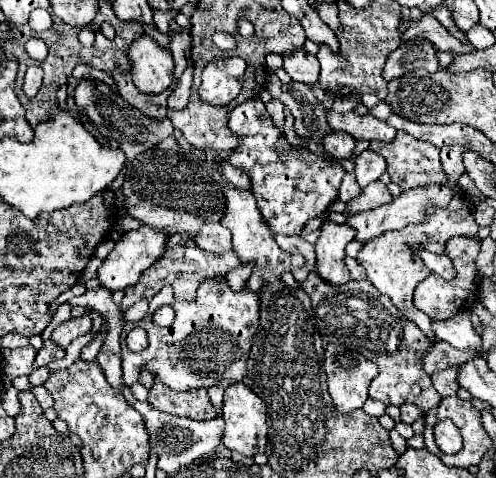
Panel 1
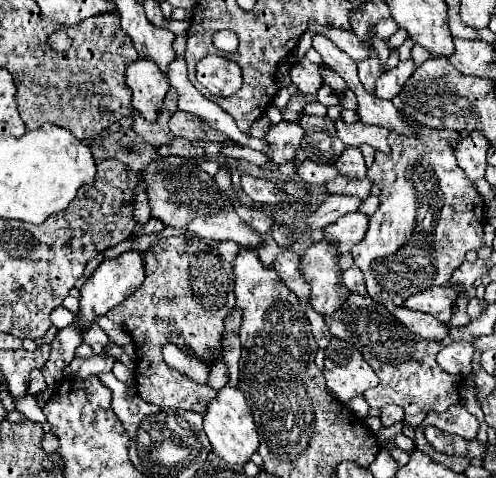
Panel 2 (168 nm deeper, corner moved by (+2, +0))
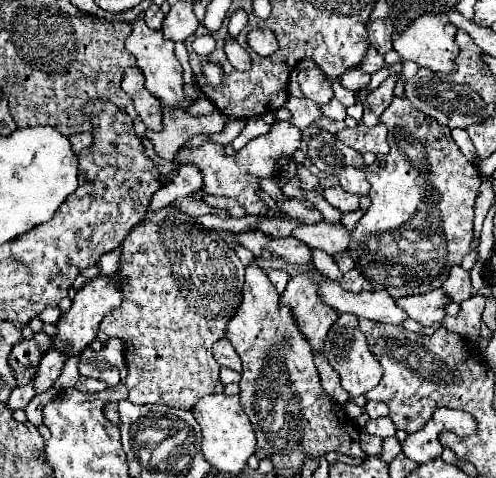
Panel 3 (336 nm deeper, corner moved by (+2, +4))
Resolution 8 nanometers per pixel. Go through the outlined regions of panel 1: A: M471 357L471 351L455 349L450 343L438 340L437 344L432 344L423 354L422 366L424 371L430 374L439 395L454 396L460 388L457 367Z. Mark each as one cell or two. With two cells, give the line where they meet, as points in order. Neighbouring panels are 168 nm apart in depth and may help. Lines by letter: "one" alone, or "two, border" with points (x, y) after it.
A: two, border (456, 367), (454, 365), (448, 366), (430, 374)

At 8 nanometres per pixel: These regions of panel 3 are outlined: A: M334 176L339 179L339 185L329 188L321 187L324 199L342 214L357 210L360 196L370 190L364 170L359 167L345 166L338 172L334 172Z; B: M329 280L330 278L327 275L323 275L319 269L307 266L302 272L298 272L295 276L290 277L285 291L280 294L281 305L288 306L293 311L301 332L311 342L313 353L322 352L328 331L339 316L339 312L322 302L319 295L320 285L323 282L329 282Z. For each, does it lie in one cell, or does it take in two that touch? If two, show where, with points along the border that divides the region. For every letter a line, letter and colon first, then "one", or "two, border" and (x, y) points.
A: two, border (339, 185), (349, 192), (360, 195)
B: one

